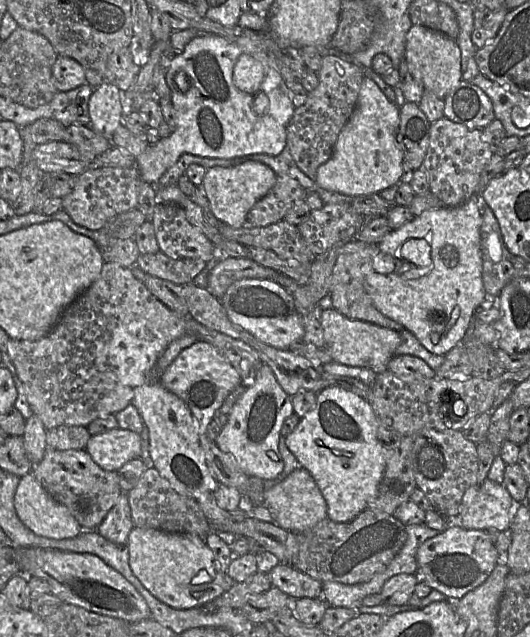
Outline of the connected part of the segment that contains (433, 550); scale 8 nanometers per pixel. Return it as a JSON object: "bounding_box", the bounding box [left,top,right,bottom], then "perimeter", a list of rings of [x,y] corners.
{"bounding_box":[416,526,503,600],"perimeter":[[[453,526],[423,542],[416,554],[418,581],[424,581],[448,600],[459,600],[480,586],[503,560],[485,532]]]}

